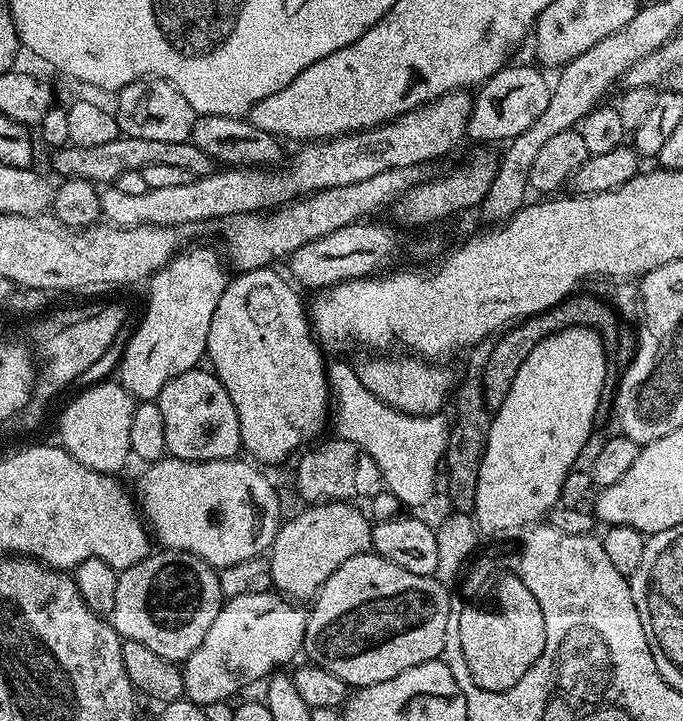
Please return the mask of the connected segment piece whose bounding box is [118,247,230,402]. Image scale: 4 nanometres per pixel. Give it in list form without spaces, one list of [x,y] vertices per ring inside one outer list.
[[[187,248],[177,251],[172,261],[147,281],[148,309],[136,333],[129,335],[120,360],[119,383],[140,402],[155,401],[166,382],[178,378],[178,374],[192,371],[205,359],[210,322],[214,318],[218,298],[222,298],[230,279],[229,273],[224,273],[226,264],[219,251]]]

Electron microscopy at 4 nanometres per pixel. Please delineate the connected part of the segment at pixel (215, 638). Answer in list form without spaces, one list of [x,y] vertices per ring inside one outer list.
[[[269,590],[260,593],[244,593],[225,599],[218,618],[206,630],[202,646],[183,661],[184,696],[193,704],[231,701],[235,692],[243,690],[255,680],[263,681],[272,676],[282,664],[288,664],[301,655],[304,635],[308,625],[308,612],[289,597]]]

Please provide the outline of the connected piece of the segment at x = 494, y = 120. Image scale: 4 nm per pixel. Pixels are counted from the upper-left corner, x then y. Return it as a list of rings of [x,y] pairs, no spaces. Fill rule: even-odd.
[[[514,64],[498,69],[489,80],[485,80],[483,84],[479,85],[477,92],[480,93],[475,93],[472,96],[472,113],[466,129],[469,141],[472,139],[510,142],[518,134],[522,134],[522,130],[530,130],[530,126],[534,126],[534,122],[538,122],[542,110],[546,110],[546,102],[550,102],[550,94],[552,93],[550,80],[543,76],[545,73],[539,67],[536,67],[537,69],[527,68],[524,64]]]

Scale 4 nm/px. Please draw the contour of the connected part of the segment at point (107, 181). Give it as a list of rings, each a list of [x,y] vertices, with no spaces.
[[[121,135],[114,142],[106,142],[102,146],[76,146],[67,144],[55,149],[52,153],[52,164],[64,178],[90,180],[97,186],[111,185],[122,174],[139,172],[146,166],[174,166],[186,170],[189,177],[208,176],[214,170],[214,161],[206,150],[192,143],[191,139],[167,140],[161,138],[138,138],[137,136]]]

